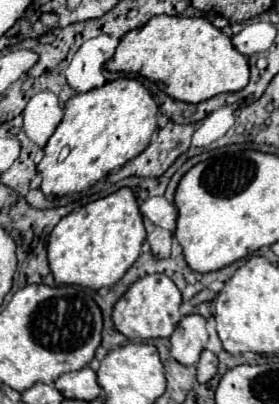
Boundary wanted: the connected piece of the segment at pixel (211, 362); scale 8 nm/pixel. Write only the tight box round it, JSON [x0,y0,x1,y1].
[196,349,218,383]

